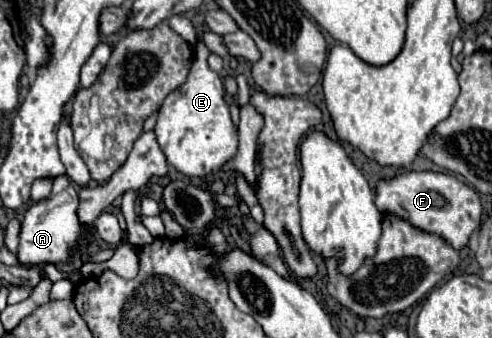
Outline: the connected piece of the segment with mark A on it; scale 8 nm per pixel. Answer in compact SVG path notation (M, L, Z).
M66 176L56 178L54 186L52 186L52 194L46 200L32 204L22 220L20 244L18 244L18 252L16 252L18 262L22 266L42 264L44 260L52 262L52 264L70 260L70 248L76 246L76 240L82 230L82 226L76 218L76 206L78 206L76 188L70 184L70 180Z

